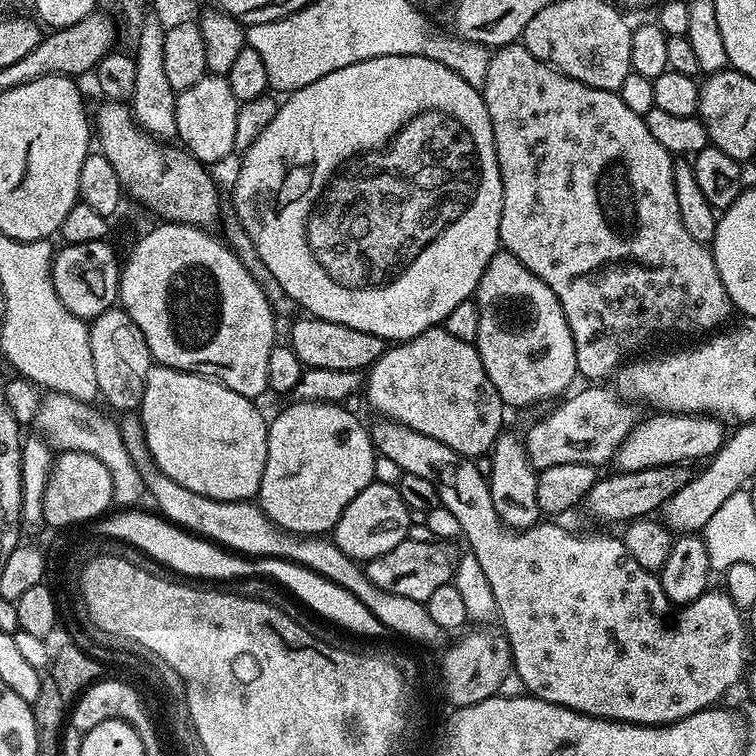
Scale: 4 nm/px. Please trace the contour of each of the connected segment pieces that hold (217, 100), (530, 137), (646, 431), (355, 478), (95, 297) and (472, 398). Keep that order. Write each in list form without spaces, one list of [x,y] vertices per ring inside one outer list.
[[[205,74],[194,86],[182,90],[174,100],[174,132],[179,143],[192,153],[194,159],[205,166],[213,166],[219,160],[236,152],[234,126],[238,123],[240,104],[230,90],[227,76]]]
[[[523,43],[507,44],[491,53],[486,72],[486,82],[482,89],[486,102],[486,110],[490,114],[490,122],[494,130],[494,146],[498,154],[498,166],[502,178],[502,214],[500,215],[500,243],[503,251],[514,254],[526,270],[530,270],[558,298],[562,310],[566,314],[566,322],[570,326],[570,334],[574,338],[574,354],[576,370],[588,382],[604,382],[613,375],[647,340],[660,336],[663,332],[681,332],[684,336],[696,336],[699,332],[712,334],[721,326],[729,323],[728,315],[733,315],[732,300],[726,294],[726,286],[722,286],[722,278],[718,274],[718,266],[714,262],[711,251],[705,245],[694,242],[690,238],[686,226],[682,226],[682,214],[678,214],[678,194],[674,194],[674,157],[646,130],[646,122],[642,116],[634,114],[626,102],[622,102],[619,92],[598,90],[594,86],[586,86],[566,74],[562,74],[552,65],[534,58]]]
[[[660,412],[652,414],[649,420],[644,419],[637,423],[636,427],[632,428],[630,434],[622,442],[622,446],[616,449],[614,464],[619,471],[622,472],[637,472],[638,470],[646,470],[647,468],[657,468],[663,464],[684,464],[692,462],[688,460],[700,460],[699,462],[707,461],[715,456],[717,450],[724,445],[726,439],[725,425],[721,423],[715,416],[707,414],[689,414],[686,412]]]
[[[296,400],[284,408],[268,425],[266,466],[258,493],[258,505],[285,531],[298,536],[318,536],[333,531],[346,506],[362,490],[375,481],[375,460],[378,455],[372,445],[371,431],[344,404],[327,404],[326,401]]]
[[[82,242],[81,244],[64,244],[55,253],[52,261],[52,281],[54,290],[58,290],[58,298],[62,298],[62,306],[70,310],[70,314],[79,316],[88,322],[113,307],[117,303],[120,291],[121,261],[116,261],[116,252],[108,242]]]
[[[442,326],[385,347],[382,358],[367,369],[366,392],[367,388],[369,406],[380,412],[376,414],[396,420],[402,426],[410,426],[410,430],[418,430],[418,434],[430,434],[430,438],[438,438],[438,442],[463,456],[475,458],[491,453],[502,434],[500,427],[504,424],[506,406],[498,390],[494,390],[494,382],[490,382],[490,374],[486,374],[486,366],[482,366],[476,345],[454,338],[454,334]]]

